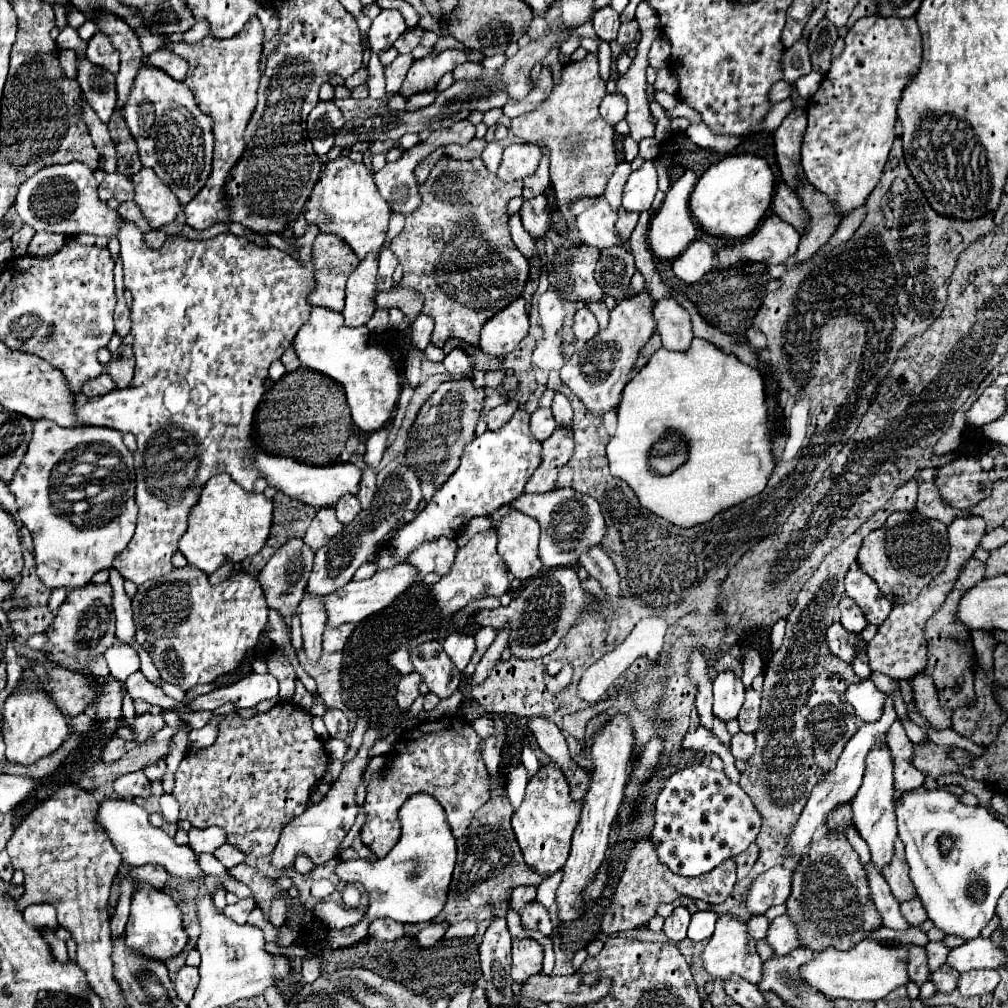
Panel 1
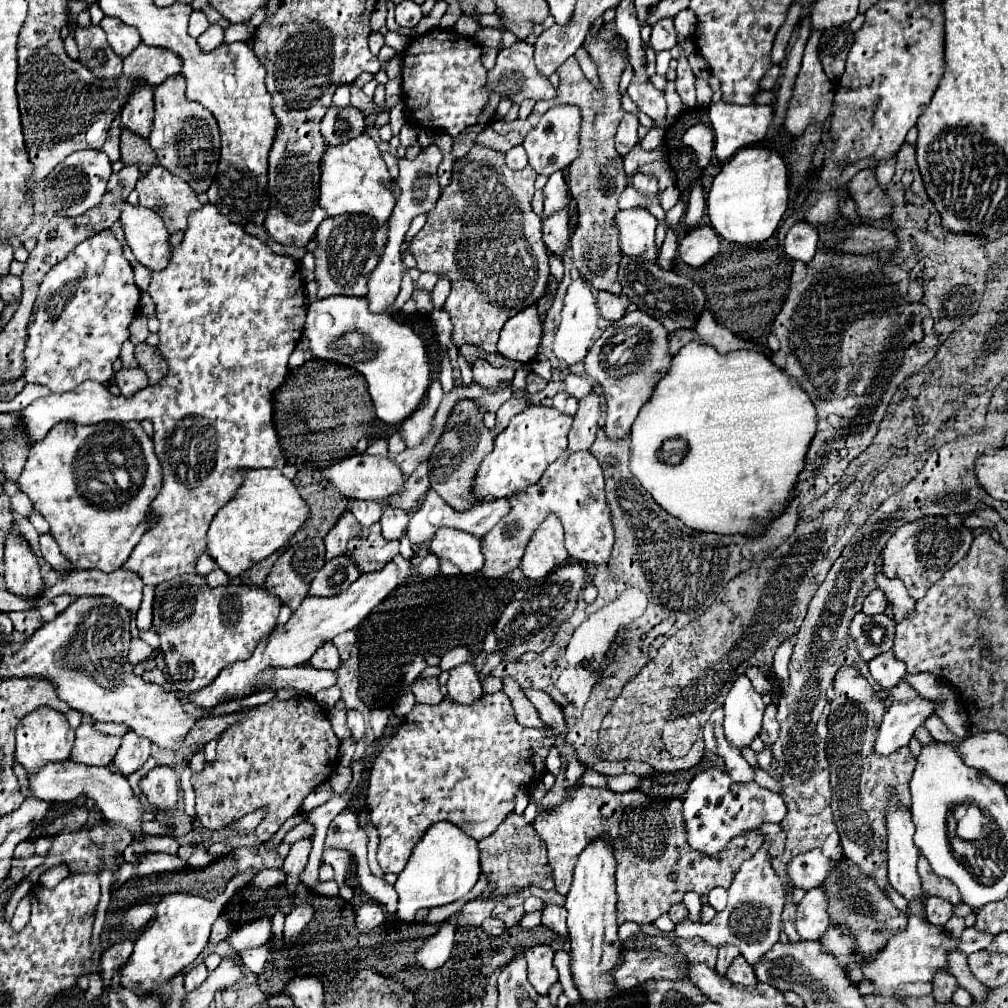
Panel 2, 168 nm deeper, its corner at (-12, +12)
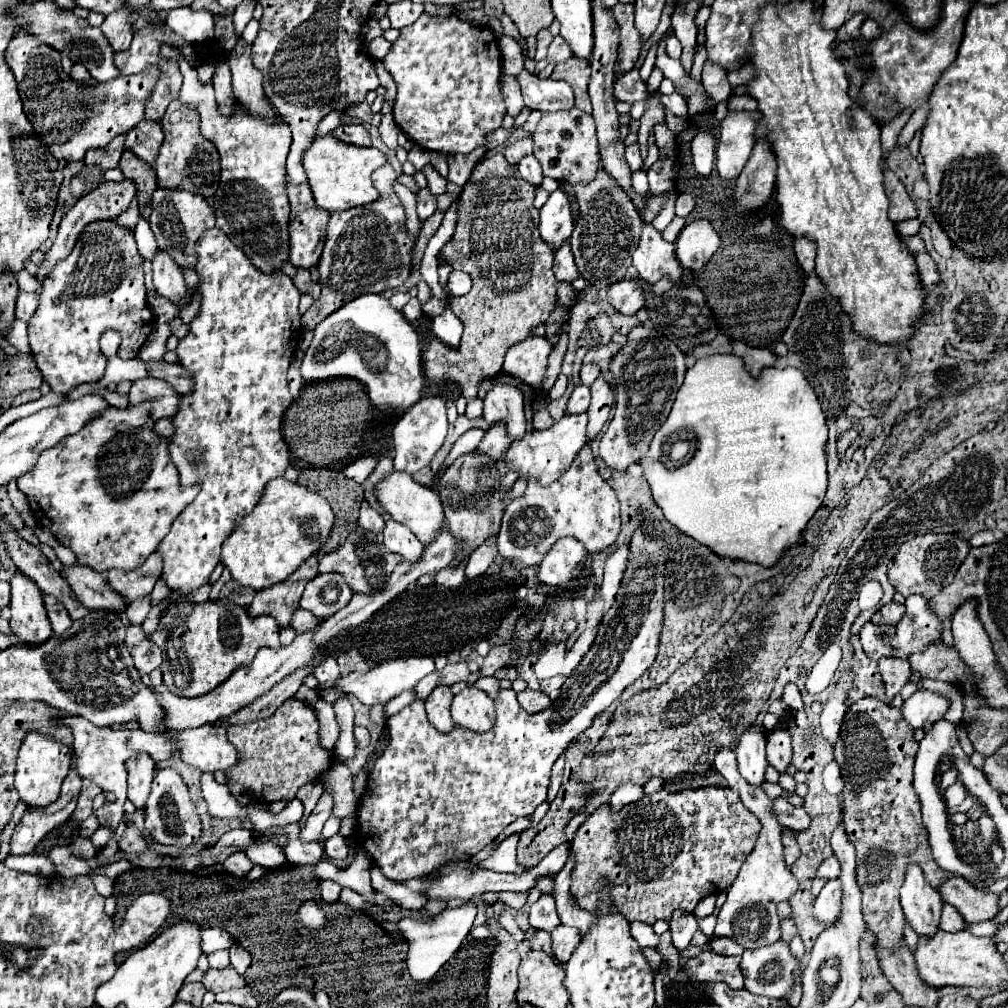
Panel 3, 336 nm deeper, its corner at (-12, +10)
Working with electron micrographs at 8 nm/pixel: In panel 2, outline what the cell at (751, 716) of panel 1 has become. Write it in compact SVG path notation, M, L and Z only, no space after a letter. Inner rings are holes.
M769 704L765 708L765 716L763 716L763 726L761 726L761 740L765 744L773 744L777 740L777 734L779 734L779 722L775 718L777 714L777 706L775 704Z

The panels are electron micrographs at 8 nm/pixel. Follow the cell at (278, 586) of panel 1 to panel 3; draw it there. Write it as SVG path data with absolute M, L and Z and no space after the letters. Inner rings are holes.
M313 556L305 564L301 564L291 574L289 580L275 584L271 588L259 590L253 598L253 602L249 604L247 614L251 618L271 616L271 618L275 618L279 628L287 626L293 612L299 608L299 598L303 594L305 584L317 576L317 564L319 564L319 558Z

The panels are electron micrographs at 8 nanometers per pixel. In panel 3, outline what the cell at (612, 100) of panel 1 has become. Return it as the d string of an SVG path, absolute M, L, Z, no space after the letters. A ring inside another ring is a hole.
M633 144L633 146L627 146L627 150L625 150L625 158L627 158L627 164L631 166L631 170L641 170L643 168L643 160L641 160L641 156L639 156L639 146L637 144Z

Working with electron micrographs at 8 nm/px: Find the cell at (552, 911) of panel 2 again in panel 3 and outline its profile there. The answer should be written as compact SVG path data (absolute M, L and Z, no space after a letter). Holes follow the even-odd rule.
M559 926L551 932L551 946L553 946L553 956L565 966L569 962L569 956L577 950L577 944L581 942L581 936L577 928L569 926Z

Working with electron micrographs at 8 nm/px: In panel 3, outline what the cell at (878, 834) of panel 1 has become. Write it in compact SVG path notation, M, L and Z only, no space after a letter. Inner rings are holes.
M917 864L907 868L907 878L901 886L901 906L909 926L919 936L933 936L933 932L939 930L943 900L937 890L925 882Z

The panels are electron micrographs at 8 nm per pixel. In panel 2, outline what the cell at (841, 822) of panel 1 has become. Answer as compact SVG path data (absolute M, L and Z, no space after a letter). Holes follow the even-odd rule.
M841 666L833 680L835 698L831 700L831 714L827 718L827 758L831 770L831 810L835 826L841 836L843 852L881 888L887 884L887 828L885 828L885 798L889 788L895 788L899 800L909 808L909 780L915 770L915 756L909 748L897 750L893 756L879 756L873 752L873 740L885 704L877 698L871 684L853 666Z

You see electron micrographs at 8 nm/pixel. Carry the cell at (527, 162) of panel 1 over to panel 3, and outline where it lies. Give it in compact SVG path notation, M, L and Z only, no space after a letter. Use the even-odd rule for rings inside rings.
M579 108L543 114L543 118L533 134L533 142L535 142L533 154L541 162L545 176L551 176L559 182L565 180L573 186L587 184L589 180L593 180L593 176L601 168L601 156L599 156L593 116L581 112Z

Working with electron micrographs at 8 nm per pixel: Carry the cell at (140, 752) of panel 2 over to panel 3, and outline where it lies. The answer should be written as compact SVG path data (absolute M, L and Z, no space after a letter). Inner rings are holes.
M135 754L127 762L127 772L129 772L129 790L127 798L135 804L137 810L145 808L145 800L149 798L151 792L151 782L155 776L155 762L149 756Z

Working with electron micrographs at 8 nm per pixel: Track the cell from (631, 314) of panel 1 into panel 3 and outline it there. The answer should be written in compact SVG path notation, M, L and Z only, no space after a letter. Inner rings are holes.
M637 326L629 332L629 344L623 346L611 362L609 382L617 392L617 410L599 446L599 454L609 468L623 472L645 456L657 428L661 428L673 408L685 372L685 354L671 344L669 338L661 336L661 332L645 326Z

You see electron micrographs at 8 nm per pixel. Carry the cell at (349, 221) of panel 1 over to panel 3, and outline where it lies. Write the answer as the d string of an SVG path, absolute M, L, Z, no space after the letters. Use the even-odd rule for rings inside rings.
M333 134L317 136L313 144L303 152L301 164L309 176L309 186L315 198L315 204L327 212L349 210L355 206L371 204L379 198L377 190L371 184L371 174L387 164L387 158L377 148L361 148L337 140Z

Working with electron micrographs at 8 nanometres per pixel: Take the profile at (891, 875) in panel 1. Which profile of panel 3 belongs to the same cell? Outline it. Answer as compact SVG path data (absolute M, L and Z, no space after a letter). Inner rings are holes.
M959 878L947 880L939 894L941 894L943 902L957 908L957 912L965 918L967 924L993 920L997 916L997 912L999 912L997 894L983 892L983 890L971 886L963 878L961 880Z

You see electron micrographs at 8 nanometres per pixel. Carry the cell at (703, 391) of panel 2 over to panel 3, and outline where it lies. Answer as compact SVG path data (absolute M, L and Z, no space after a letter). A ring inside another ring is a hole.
M715 354L715 356L707 356L707 358L699 358L697 364L693 368L687 370L685 382L677 392L677 400L673 404L673 410L667 418L667 422L659 428L659 432L655 434L649 452L643 456L643 472L647 482L651 484L653 490L653 498L657 502L657 506L663 510L665 518L683 534L695 538L699 544L711 548L711 552L715 552L717 556L725 556L725 558L737 558L737 560L749 560L755 564L761 564L763 568L771 568L775 564L779 564L779 560L783 558L783 554L801 542L803 530L809 524L809 520L815 516L815 512L821 508L821 502L825 498L827 492L827 458L825 458L825 444L829 440L829 432L827 432L827 420L825 414L821 410L821 404L817 400L815 390L809 386L807 378L803 376L801 370L797 368L765 368L761 378L755 380L743 366L743 362L739 360L739 356L735 354ZM681 430L691 430L697 436L697 452L689 462L677 468L665 468L661 462L661 446L667 438L671 438L675 432Z

